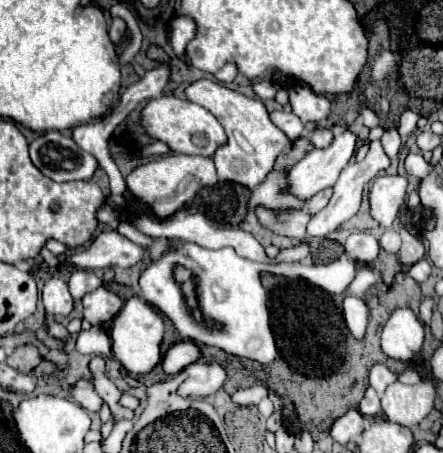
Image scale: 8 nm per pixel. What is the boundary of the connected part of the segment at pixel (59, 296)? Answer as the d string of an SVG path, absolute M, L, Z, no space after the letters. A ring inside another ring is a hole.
M52 276L44 284L42 302L46 306L46 314L52 314L52 316L68 316L74 308L74 300L68 292L68 286L58 276Z

